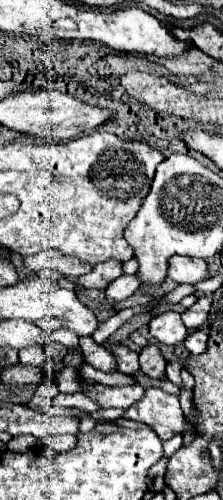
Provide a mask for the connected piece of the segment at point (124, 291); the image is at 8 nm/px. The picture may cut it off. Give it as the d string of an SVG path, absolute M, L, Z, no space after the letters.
M122 275L122 277L118 277L118 281L112 281L104 289L104 295L106 295L108 301L118 303L118 301L128 299L138 287L140 287L140 283L138 283L138 279L134 275Z

